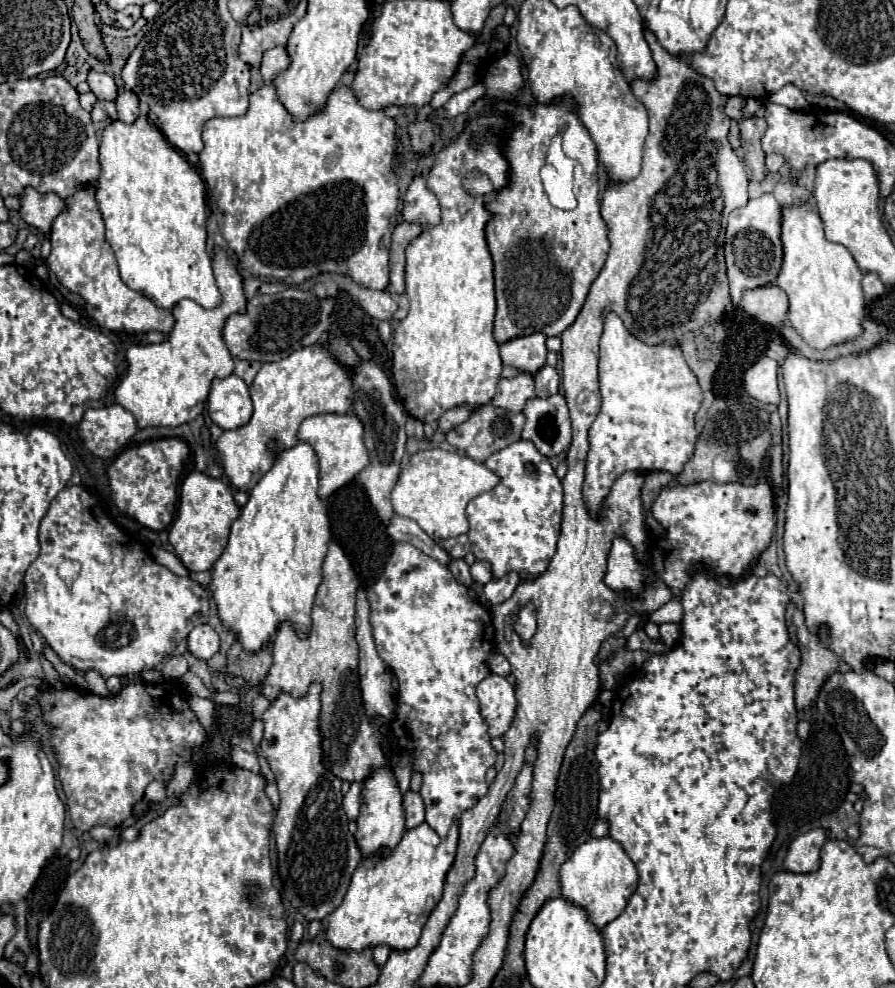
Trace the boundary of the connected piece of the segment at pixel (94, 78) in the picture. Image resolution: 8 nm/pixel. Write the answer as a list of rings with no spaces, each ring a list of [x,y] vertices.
[[[91,71],[89,77],[87,77],[87,83],[89,83],[89,87],[91,87],[91,91],[95,93],[97,99],[105,99],[105,101],[117,99],[117,85],[109,75]]]

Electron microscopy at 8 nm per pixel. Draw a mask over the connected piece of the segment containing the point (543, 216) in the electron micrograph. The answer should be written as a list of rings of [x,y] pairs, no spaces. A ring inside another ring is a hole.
[[[555,101],[551,105],[535,105],[513,111],[515,129],[509,133],[507,145],[505,145],[505,157],[511,163],[511,179],[509,187],[505,187],[495,201],[489,205],[489,211],[493,213],[493,219],[487,223],[487,243],[489,251],[493,255],[495,263],[495,291],[497,291],[497,315],[495,315],[495,329],[493,337],[501,345],[505,341],[511,341],[513,337],[523,337],[531,333],[545,333],[547,337],[561,335],[579,315],[585,297],[589,293],[591,283],[597,279],[599,271],[603,269],[603,263],[607,259],[609,251],[609,239],[607,239],[607,227],[599,213],[599,199],[601,199],[601,181],[599,181],[599,161],[597,161],[597,149],[593,139],[589,137],[587,129],[579,121],[579,117],[573,113],[573,103],[567,101]],[[555,135],[561,135],[563,139],[563,151],[577,159],[577,165],[573,169],[573,195],[577,201],[577,207],[571,211],[561,211],[553,203],[549,203],[547,193],[543,185],[539,185],[539,169],[545,163],[547,147]]]

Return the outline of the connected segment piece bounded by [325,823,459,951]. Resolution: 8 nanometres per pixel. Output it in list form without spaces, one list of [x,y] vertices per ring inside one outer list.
[[[423,823],[407,829],[401,841],[387,857],[367,857],[355,869],[345,901],[327,917],[325,937],[337,949],[365,949],[387,945],[391,949],[413,949],[429,913],[441,901],[443,883],[455,861],[459,827],[453,825],[445,839],[437,839],[435,831]]]

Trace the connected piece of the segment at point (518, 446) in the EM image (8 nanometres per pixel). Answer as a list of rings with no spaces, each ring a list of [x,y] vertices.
[[[515,441],[505,449],[493,453],[485,463],[489,471],[499,477],[499,483],[489,491],[469,501],[465,515],[469,519],[469,549],[477,561],[491,563],[493,579],[505,577],[505,573],[521,573],[521,581],[529,581],[529,577],[539,577],[553,559],[557,549],[559,529],[561,529],[561,509],[563,509],[563,489],[557,479],[549,459],[541,455],[531,441]]]

